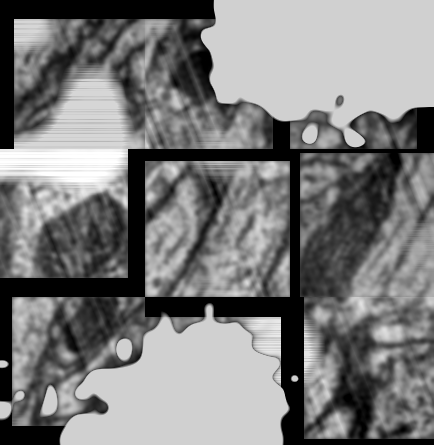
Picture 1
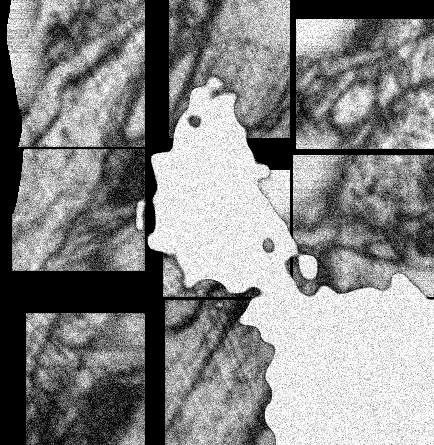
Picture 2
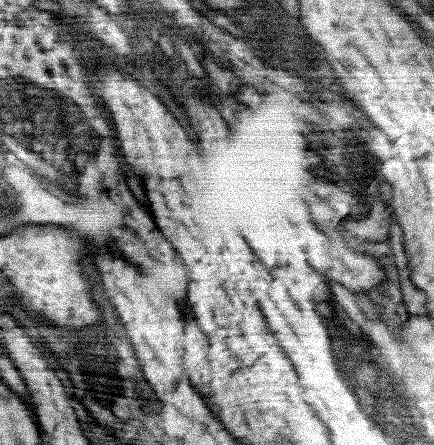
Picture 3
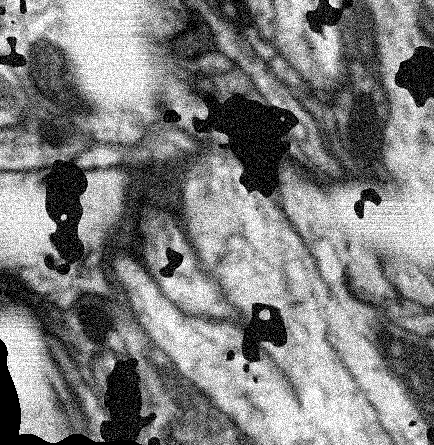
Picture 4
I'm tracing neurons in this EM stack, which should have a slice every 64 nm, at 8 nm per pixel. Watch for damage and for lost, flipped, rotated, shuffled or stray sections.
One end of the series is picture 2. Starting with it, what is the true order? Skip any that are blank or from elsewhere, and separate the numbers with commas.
2, 4, 1, 3

